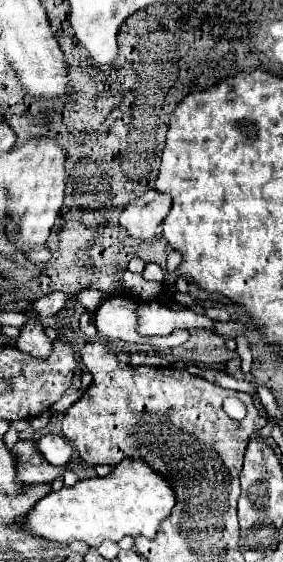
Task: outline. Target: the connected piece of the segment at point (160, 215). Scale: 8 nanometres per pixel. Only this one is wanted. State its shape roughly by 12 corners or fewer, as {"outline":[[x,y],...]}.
{"outline":[[147,191],[119,215],[137,241],[151,241],[171,209],[171,197]]}

